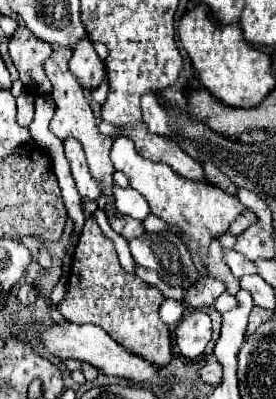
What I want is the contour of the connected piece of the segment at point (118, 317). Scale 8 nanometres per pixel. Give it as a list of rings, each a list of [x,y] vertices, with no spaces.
[[[89,217],[79,235],[79,243],[73,251],[71,273],[67,281],[69,293],[57,305],[59,313],[69,323],[91,323],[103,327],[111,339],[141,355],[153,365],[165,367],[173,357],[173,343],[169,327],[161,323],[157,309],[163,303],[163,295],[141,281],[135,273],[127,273],[117,259],[113,243],[101,233],[93,217]]]

